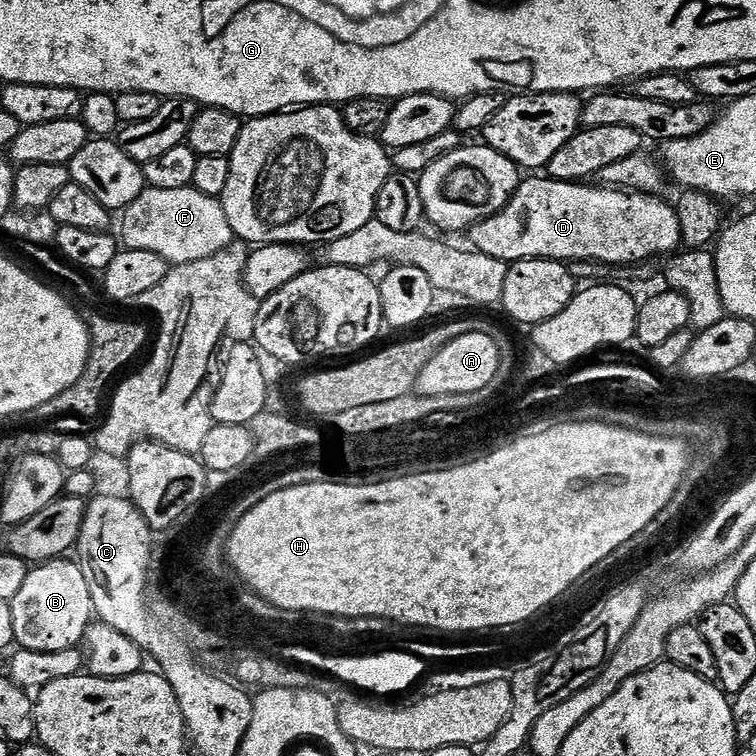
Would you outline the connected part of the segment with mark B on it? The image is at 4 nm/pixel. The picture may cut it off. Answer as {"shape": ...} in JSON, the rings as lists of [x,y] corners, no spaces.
{"shape":[[[72,558],[46,560],[29,567],[26,583],[10,601],[10,619],[14,624],[14,641],[26,650],[49,652],[75,648],[81,643],[88,625],[93,623],[92,599],[84,571]]]}

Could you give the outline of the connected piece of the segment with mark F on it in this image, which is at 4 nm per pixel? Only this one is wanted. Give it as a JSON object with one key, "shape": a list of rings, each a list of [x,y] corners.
{"shape":[[[145,187],[144,192],[138,199],[136,199],[132,205],[128,208],[123,209],[121,218],[118,220],[118,228],[120,224],[120,232],[118,231],[118,240],[121,245],[125,249],[130,251],[136,250],[146,250],[153,254],[158,254],[158,256],[165,260],[165,262],[169,266],[175,266],[178,264],[189,264],[190,262],[198,262],[202,258],[210,258],[210,254],[218,254],[222,251],[225,246],[230,243],[233,243],[234,237],[232,234],[232,227],[230,226],[230,222],[226,222],[226,214],[224,213],[224,208],[220,204],[219,199],[215,196],[207,196],[206,194],[202,194],[198,189],[191,188],[183,188],[182,190],[158,190],[157,188]]]}

